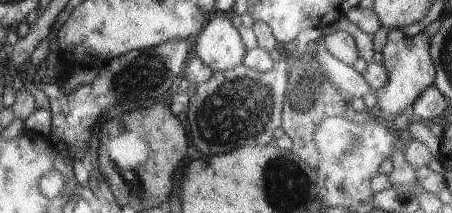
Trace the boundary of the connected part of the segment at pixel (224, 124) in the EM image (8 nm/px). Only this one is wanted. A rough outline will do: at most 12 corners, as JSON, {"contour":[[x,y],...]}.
{"contour":[[286,57],[215,70],[184,114],[203,155],[267,144]]}

